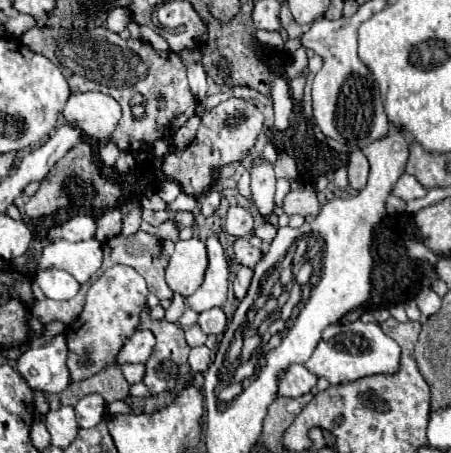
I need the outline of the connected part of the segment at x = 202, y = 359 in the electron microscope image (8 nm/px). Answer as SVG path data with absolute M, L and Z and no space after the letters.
M200 345L200 347L192 347L190 351L190 367L194 373L202 373L210 367L212 363L212 351L206 347L206 345Z

